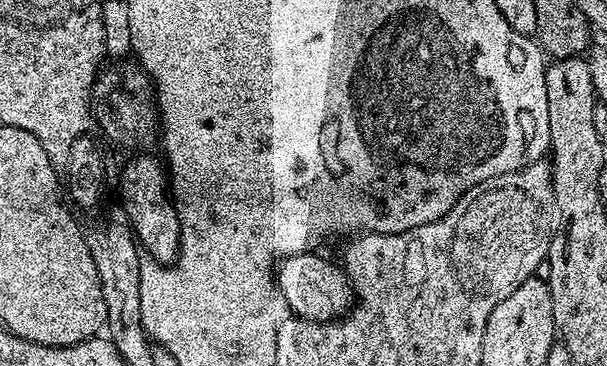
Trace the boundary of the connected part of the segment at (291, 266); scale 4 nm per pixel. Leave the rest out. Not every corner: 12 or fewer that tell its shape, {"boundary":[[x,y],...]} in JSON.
{"boundary":[[315,251],[274,268],[289,313],[324,324],[352,311],[352,284]]}

